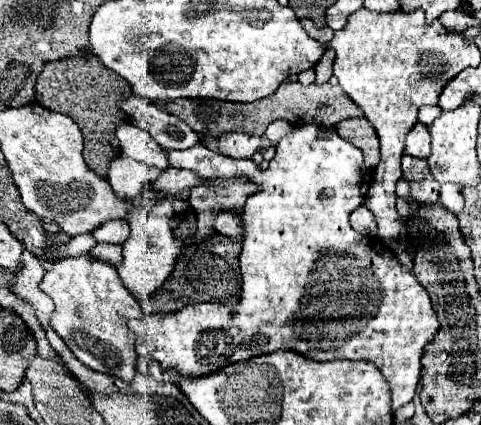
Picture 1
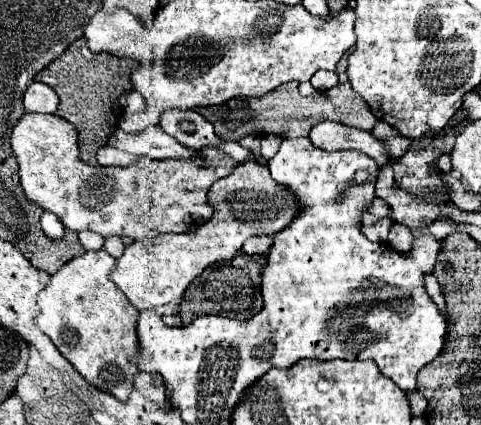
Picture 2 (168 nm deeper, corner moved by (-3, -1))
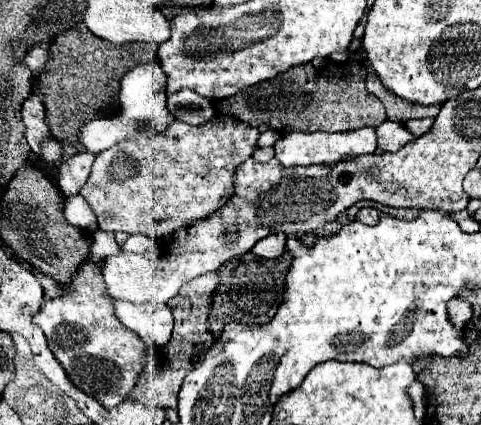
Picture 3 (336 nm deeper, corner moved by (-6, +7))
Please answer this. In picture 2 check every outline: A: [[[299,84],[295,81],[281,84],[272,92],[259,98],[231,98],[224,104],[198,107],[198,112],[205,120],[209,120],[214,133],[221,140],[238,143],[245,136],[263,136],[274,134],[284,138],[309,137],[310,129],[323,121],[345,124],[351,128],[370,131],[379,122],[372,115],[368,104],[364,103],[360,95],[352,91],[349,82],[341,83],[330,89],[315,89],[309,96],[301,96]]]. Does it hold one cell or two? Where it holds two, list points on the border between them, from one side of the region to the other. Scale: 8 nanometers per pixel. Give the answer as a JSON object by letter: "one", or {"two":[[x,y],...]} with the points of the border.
{"A":"one"}

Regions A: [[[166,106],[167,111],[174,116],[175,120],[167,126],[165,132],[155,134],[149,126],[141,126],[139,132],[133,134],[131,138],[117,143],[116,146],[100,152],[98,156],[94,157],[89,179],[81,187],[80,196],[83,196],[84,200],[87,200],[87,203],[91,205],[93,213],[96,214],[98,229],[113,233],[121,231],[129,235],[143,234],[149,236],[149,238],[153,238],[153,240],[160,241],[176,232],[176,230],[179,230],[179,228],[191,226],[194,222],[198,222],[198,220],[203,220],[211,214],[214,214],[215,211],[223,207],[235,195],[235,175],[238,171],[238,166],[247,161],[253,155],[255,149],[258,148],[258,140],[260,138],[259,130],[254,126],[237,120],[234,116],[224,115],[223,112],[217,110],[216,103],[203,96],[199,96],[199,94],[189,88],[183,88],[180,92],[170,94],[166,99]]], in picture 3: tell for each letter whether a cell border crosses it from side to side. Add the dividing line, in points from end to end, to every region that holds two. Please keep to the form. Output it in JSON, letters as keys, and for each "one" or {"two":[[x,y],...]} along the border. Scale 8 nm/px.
{"A":{"two":[[217,110],[213,117],[198,125],[192,125],[184,120],[175,118]]}}

